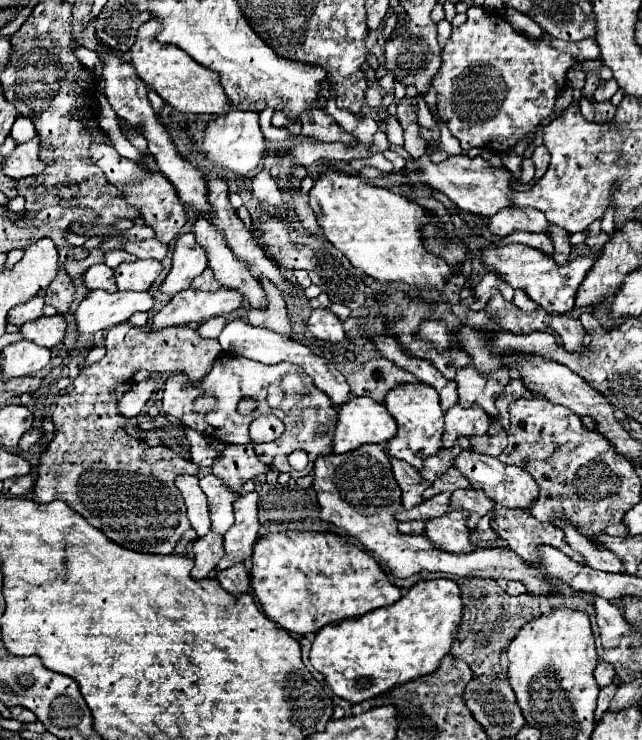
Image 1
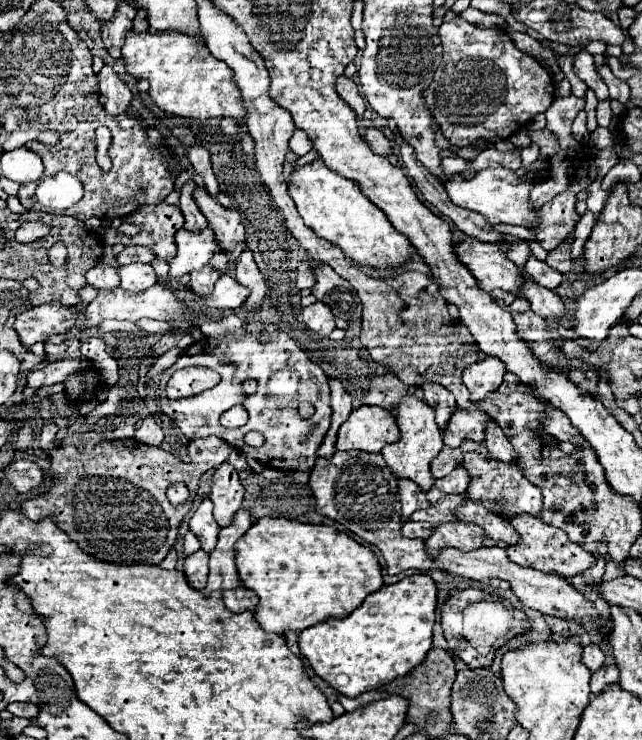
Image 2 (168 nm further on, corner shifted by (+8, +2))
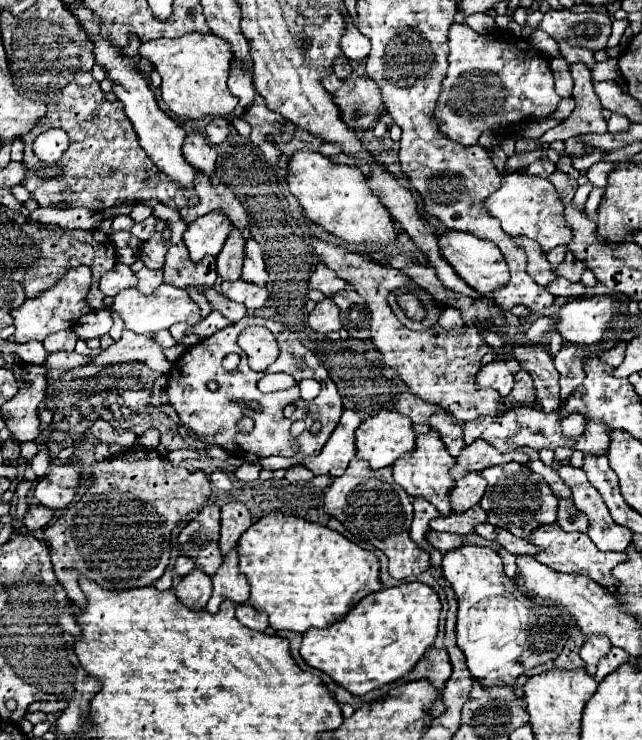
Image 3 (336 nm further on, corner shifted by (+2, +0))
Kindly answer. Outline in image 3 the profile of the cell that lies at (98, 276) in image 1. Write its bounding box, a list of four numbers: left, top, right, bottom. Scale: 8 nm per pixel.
[100,263,138,297]

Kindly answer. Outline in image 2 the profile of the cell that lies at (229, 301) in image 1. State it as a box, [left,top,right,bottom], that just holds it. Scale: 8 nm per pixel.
[200,275,250,311]

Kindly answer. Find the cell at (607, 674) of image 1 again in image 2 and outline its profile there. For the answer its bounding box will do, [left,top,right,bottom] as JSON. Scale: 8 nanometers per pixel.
[582,643,604,671]

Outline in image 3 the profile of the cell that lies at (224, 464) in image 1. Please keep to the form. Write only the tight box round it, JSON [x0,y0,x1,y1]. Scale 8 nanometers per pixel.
[220,503,252,555]

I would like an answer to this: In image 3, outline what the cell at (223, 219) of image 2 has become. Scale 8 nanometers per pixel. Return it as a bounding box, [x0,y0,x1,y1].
[216,225,246,281]

